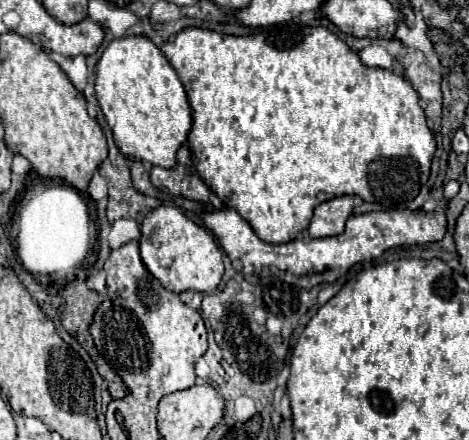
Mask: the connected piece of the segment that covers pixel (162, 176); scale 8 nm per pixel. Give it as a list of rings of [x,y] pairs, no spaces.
[[[182,144],[178,150],[178,164],[174,170],[164,170],[154,166],[150,172],[150,180],[154,188],[158,190],[168,190],[170,196],[182,196],[188,200],[196,200],[202,204],[210,202],[210,190],[208,186],[200,180],[188,144]]]

